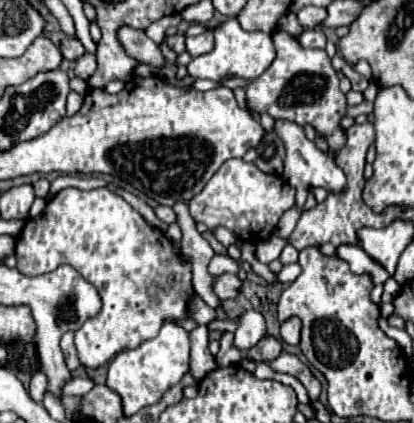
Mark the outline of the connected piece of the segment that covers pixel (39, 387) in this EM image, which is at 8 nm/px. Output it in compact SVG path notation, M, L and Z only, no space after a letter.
M37 371L33 373L31 381L29 381L29 395L35 399L35 401L41 401L43 395L47 391L47 377L43 371Z

